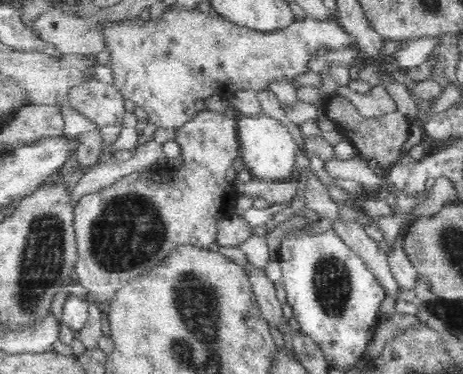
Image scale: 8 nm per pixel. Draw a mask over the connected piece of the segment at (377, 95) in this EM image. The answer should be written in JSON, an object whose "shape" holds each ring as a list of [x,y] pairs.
{"shape":[[[338,85],[333,95],[344,95],[363,117],[376,117],[397,111],[394,100],[383,86],[374,87],[369,93],[358,93],[347,85]]]}

